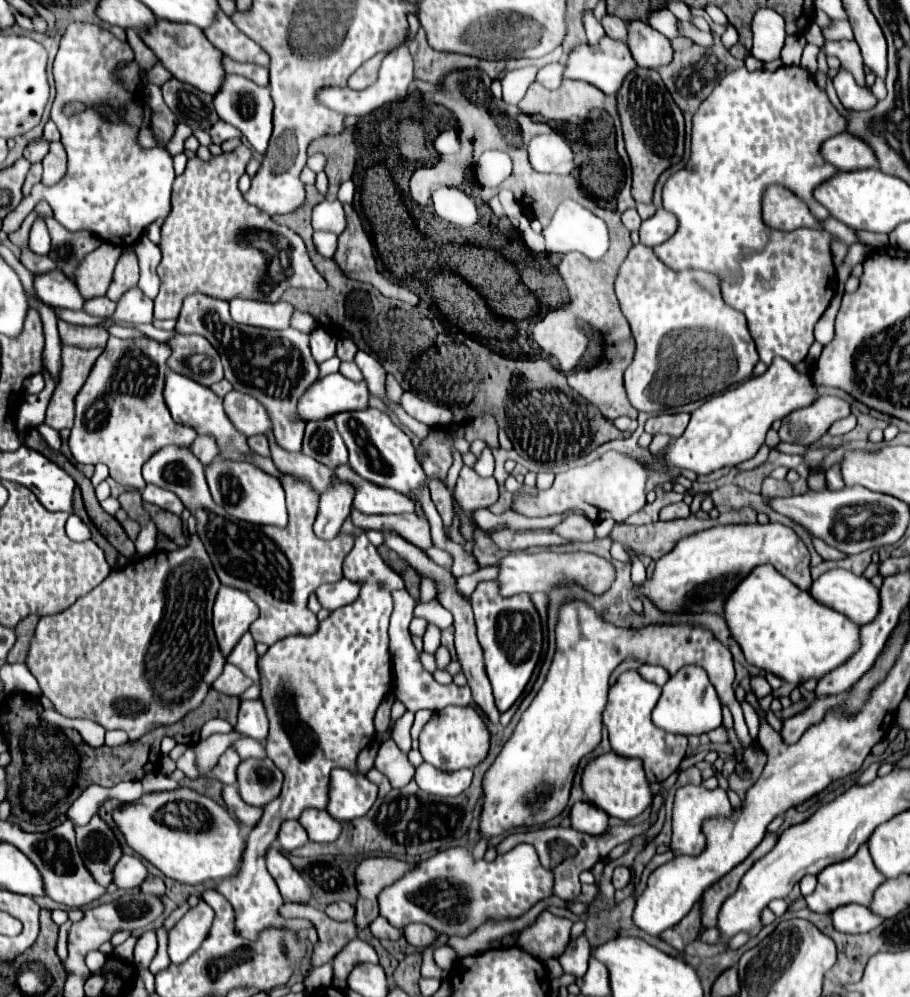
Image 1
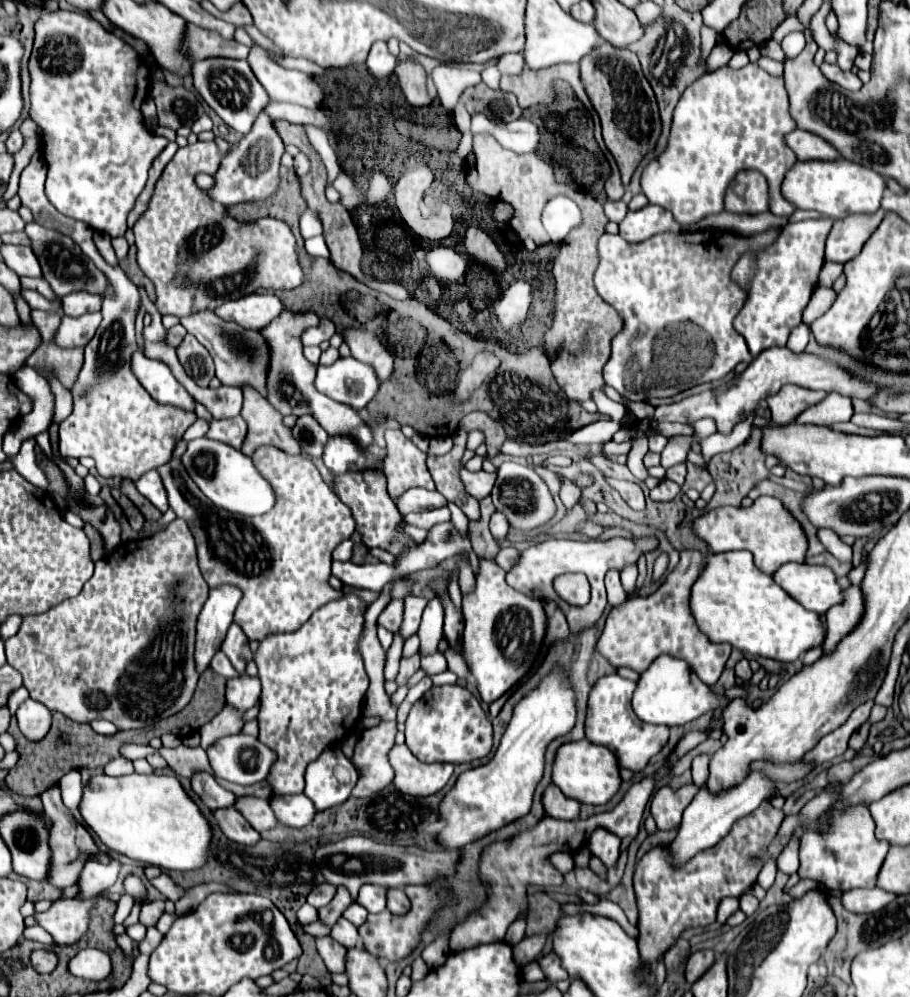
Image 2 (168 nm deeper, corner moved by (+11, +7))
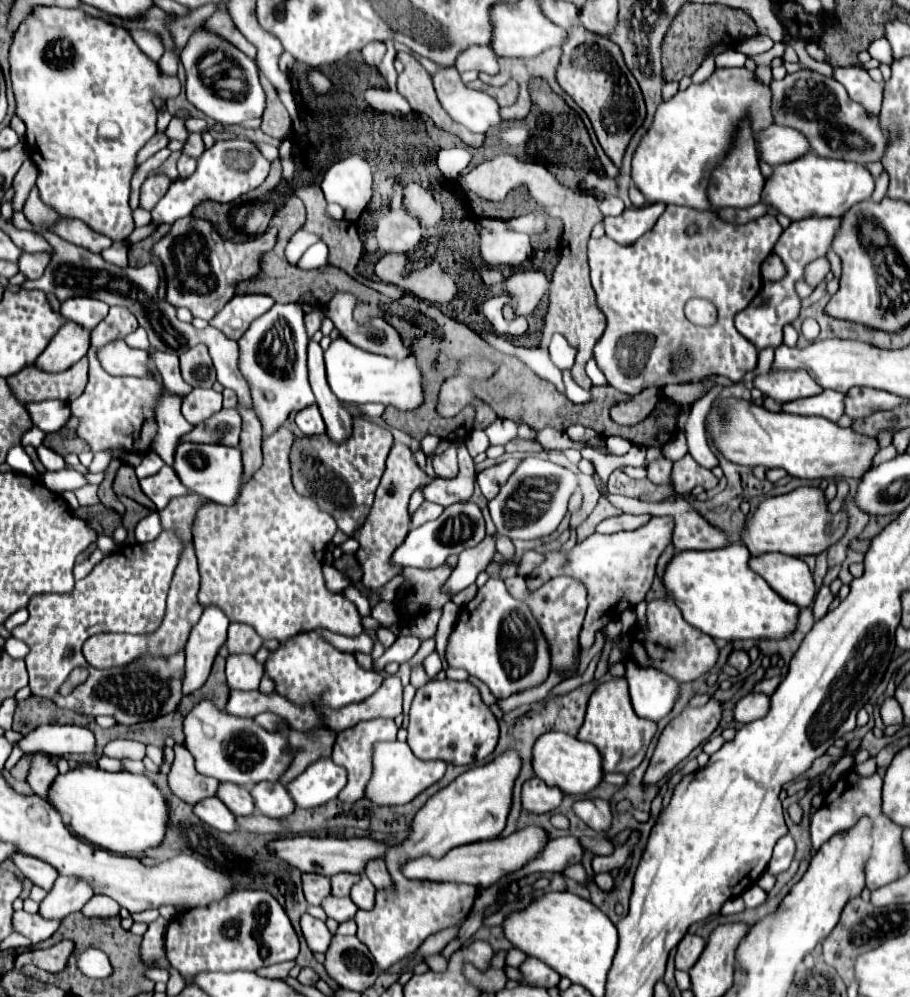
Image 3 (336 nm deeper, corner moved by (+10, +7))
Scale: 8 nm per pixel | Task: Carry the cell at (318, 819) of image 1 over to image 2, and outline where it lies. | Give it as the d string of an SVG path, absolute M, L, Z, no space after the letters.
M303 793L301 795L273 795L269 797L269 805L277 821L287 827L303 827L311 823L311 817L315 813L315 807Z

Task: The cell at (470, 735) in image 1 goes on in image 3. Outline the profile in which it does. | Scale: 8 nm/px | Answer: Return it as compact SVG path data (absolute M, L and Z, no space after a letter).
M428 681L416 691L408 719L408 745L422 761L440 759L452 765L472 765L488 757L498 743L498 721L468 681Z

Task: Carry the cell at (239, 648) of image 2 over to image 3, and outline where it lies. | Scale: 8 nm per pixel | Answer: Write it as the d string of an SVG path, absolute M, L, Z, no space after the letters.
M230 623L228 641L226 641L230 655L236 655L236 653L254 655L260 649L260 645L262 645L262 639L256 635L256 631L250 625Z

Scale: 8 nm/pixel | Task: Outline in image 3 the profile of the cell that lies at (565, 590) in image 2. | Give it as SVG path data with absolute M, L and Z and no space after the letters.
M508 577L504 579L508 591L512 593L512 597L524 601L530 605L532 613L536 615L538 623L542 625L542 631L550 643L550 653L552 653L552 669L558 671L568 671L572 669L574 663L574 653L578 649L578 631L582 627L584 615L586 615L586 607L588 607L588 593L584 589L582 581L576 581L574 577L556 577L550 579L548 583L544 583L538 591L528 593L524 577Z

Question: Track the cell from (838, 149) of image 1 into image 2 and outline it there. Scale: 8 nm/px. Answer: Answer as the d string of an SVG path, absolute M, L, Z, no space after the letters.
M795 129L785 135L785 145L795 153L797 161L809 161L809 159L837 159L839 155L827 141L823 141L819 135Z

